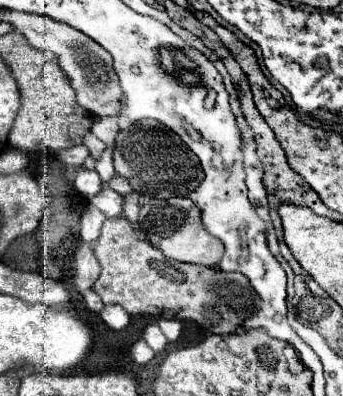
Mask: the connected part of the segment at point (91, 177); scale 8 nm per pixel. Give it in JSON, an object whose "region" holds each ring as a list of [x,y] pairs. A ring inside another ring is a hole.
{"region":[[[81,169],[79,173],[77,173],[77,177],[75,177],[75,189],[87,199],[87,201],[91,201],[103,187],[101,187],[101,181],[99,181],[99,175],[95,173],[95,171],[91,171],[91,169]]]}

